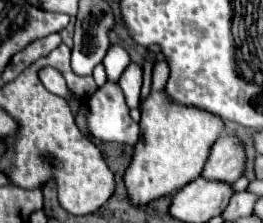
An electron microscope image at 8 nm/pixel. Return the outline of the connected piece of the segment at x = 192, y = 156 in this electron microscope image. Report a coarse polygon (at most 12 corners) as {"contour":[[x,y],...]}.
{"contour":[[168,63],[152,71],[140,141],[124,173],[132,203],[182,189],[224,129],[170,101]]}

